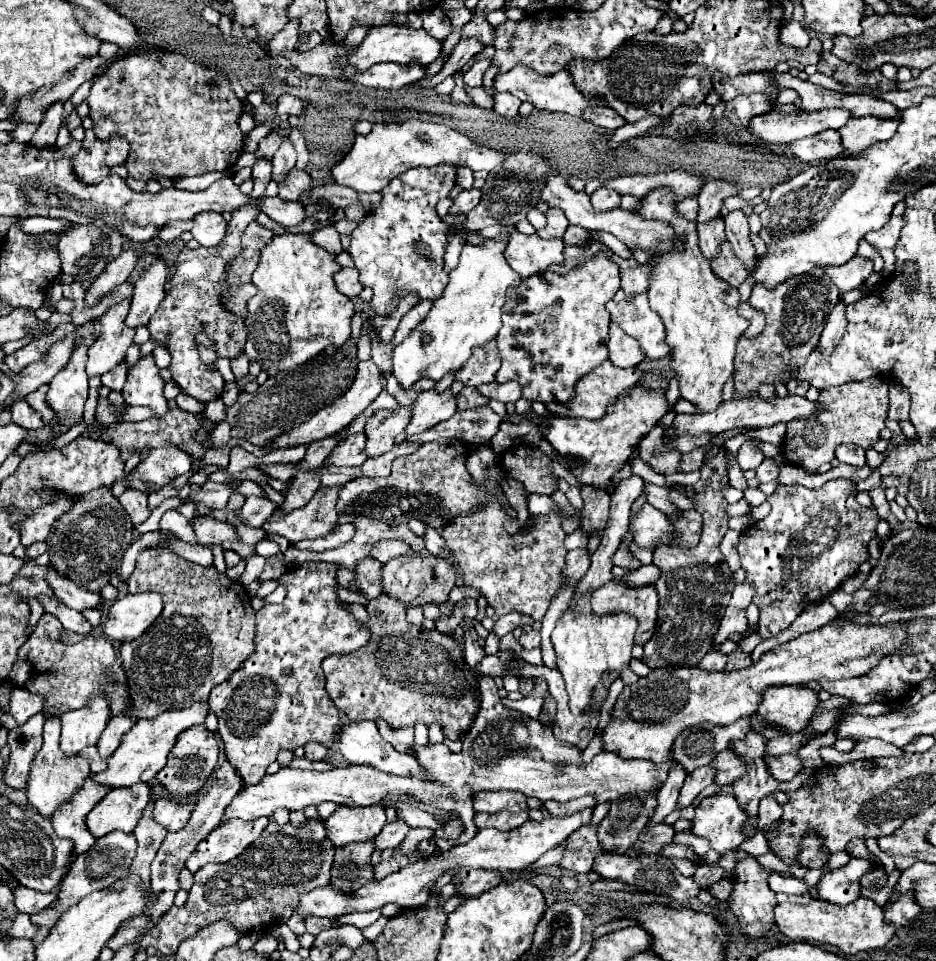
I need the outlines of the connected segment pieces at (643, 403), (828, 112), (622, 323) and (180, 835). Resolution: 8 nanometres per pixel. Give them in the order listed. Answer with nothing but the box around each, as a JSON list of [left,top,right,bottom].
[[542,373,668,489],[748,109,850,145],[606,293,668,359],[146,761,242,921]]

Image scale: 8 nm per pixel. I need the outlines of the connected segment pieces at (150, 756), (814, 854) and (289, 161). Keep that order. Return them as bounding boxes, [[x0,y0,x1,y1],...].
[[92,703,208,789],[798,833,832,869],[272,139,296,183]]

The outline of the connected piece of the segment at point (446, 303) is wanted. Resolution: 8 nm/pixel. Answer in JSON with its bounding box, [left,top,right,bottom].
[394,229,518,389]

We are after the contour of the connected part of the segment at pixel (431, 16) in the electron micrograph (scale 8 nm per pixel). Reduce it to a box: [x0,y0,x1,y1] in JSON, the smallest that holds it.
[422,9,452,41]

